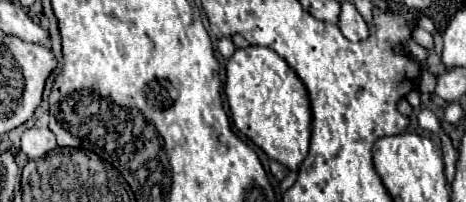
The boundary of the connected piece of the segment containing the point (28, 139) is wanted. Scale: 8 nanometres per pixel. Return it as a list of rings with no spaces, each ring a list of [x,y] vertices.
[[[47,127],[27,129],[27,131],[21,135],[21,151],[23,151],[29,159],[39,159],[39,157],[47,155],[49,151],[53,151],[55,147],[57,147],[55,135],[53,135]]]

